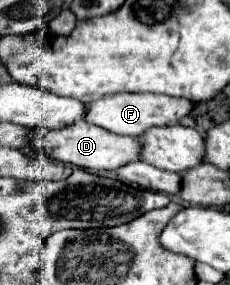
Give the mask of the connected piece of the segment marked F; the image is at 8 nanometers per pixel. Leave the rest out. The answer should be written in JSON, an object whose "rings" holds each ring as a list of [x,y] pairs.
{"rings":[[[119,93],[119,95],[111,95],[111,97],[105,97],[105,99],[99,99],[91,105],[87,105],[85,119],[111,133],[139,137],[149,127],[177,125],[185,115],[189,115],[193,111],[193,107],[195,107],[195,103],[189,99],[171,97],[171,95],[163,95],[163,93]]]}

